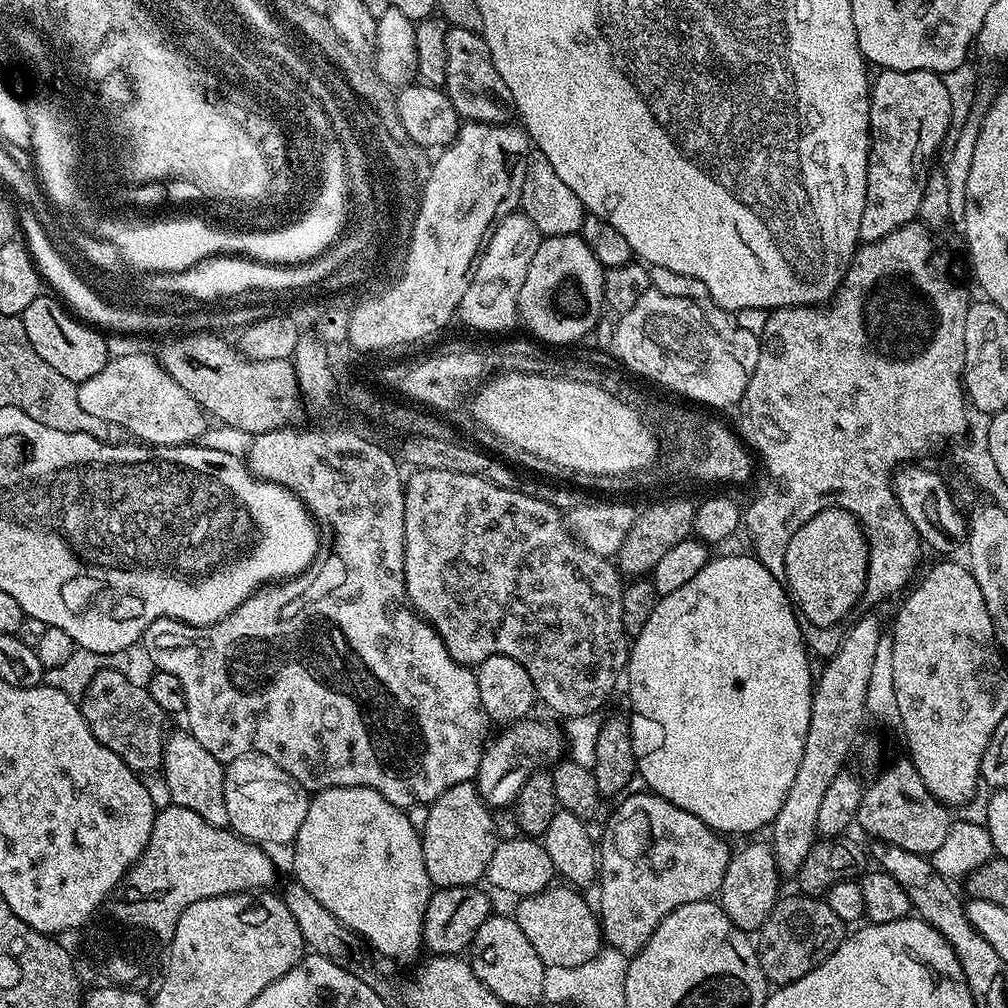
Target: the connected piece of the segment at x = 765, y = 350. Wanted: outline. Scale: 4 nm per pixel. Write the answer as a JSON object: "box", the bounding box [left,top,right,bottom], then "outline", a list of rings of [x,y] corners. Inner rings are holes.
{"box":[739,222,970,604],"outline":[[[913,222],[886,234],[886,238],[875,240],[869,244],[861,243],[852,255],[850,266],[844,272],[844,281],[836,295],[823,306],[807,308],[778,308],[769,315],[766,326],[760,338],[760,353],[758,366],[754,366],[754,374],[750,374],[750,382],[744,391],[742,409],[744,421],[739,431],[743,439],[764,459],[764,485],[760,493],[752,500],[749,508],[742,512],[742,528],[748,531],[752,539],[751,551],[756,559],[774,574],[774,578],[783,581],[784,559],[786,558],[787,543],[800,527],[806,525],[820,511],[827,508],[841,508],[849,511],[860,521],[861,527],[867,533],[867,543],[870,549],[870,567],[864,586],[863,603],[880,604],[891,598],[895,592],[903,593],[913,583],[912,571],[920,560],[922,541],[914,530],[910,518],[902,510],[894,491],[894,469],[897,466],[916,462],[919,456],[927,454],[931,448],[960,436],[968,428],[968,412],[970,405],[964,394],[964,359],[966,358],[966,310],[970,303],[967,296],[954,281],[948,277],[948,268],[942,257],[936,253],[936,244],[932,241],[933,233],[919,222]]]}

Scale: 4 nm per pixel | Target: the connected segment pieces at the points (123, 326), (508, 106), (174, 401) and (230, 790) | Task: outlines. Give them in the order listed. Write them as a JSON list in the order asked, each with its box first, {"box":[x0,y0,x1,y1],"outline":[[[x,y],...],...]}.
[{"box":[18,212,168,338],"outline":[[[24,212],[24,221],[18,224],[18,232],[24,245],[28,247],[34,266],[40,272],[41,281],[47,287],[49,284],[53,288],[49,289],[55,293],[60,303],[79,320],[108,334],[121,332],[124,336],[151,336],[152,338],[164,336],[160,330],[160,328],[168,328],[168,320],[164,320],[164,316],[156,316],[156,312],[136,312],[136,308],[112,308],[112,304],[104,304],[100,296],[92,296],[92,292],[88,292],[88,288],[84,288],[84,284],[80,284],[76,276],[72,276],[72,268],[68,268],[68,264],[64,264],[64,260],[60,260],[60,256],[52,252],[52,244],[44,240],[44,232],[40,232],[40,224],[36,224],[36,220],[28,216],[28,212]]]},{"box":[442,27,517,124],"outline":[[[449,27],[446,34],[446,82],[442,87],[461,121],[507,124],[517,115],[510,89],[506,82],[502,82],[498,66],[494,66],[490,46],[486,46],[483,35],[474,30]]]},{"box":[76,352,210,446],"outline":[[[128,352],[125,356],[113,355],[94,378],[86,378],[76,389],[78,402],[86,414],[102,418],[110,426],[121,424],[133,432],[137,441],[153,446],[178,446],[199,441],[210,420],[203,408],[166,370],[155,355]]]},{"box":[224,752,310,846],"outline":[[[251,752],[249,756],[227,761],[224,769],[224,797],[228,828],[236,835],[261,846],[291,845],[298,830],[302,830],[310,793],[294,777],[286,774],[278,762]]]}]

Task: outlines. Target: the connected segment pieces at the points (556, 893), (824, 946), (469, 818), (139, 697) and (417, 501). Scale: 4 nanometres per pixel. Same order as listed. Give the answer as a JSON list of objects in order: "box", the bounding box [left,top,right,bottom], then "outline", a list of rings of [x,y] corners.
[{"box":[514,886,602,967],"outline":[[[549,886],[544,892],[525,896],[514,911],[514,919],[522,926],[522,934],[534,946],[545,966],[574,967],[590,962],[602,949],[602,933],[597,913],[571,886]]]},{"box":[758,894,846,986],"outline":[[[784,894],[777,899],[774,910],[770,910],[770,918],[766,918],[758,933],[760,965],[772,986],[793,984],[814,970],[826,958],[830,958],[834,950],[838,950],[846,935],[844,920],[830,910],[827,899],[795,895]]]},{"box":[420,783,498,888],"outline":[[[475,783],[450,786],[450,790],[427,805],[426,812],[428,817],[424,820],[424,828],[422,824],[420,841],[426,874],[430,874],[432,885],[436,888],[479,885],[485,879],[498,837],[492,821],[493,809],[484,803]]]},{"box":[79,666,166,774],"outline":[[[105,666],[86,686],[79,706],[94,738],[98,738],[102,746],[114,750],[114,754],[118,754],[118,758],[122,758],[133,772],[145,774],[155,768],[157,771],[163,765],[166,714],[162,706],[156,705],[154,698],[150,698],[147,687],[135,685],[118,668]]]},{"box":[404,468,630,718],"outline":[[[417,468],[404,481],[404,589],[408,595],[408,603],[411,604],[422,619],[427,622],[431,628],[442,638],[442,642],[446,646],[446,650],[450,654],[450,658],[454,658],[459,664],[469,666],[479,666],[486,658],[491,656],[514,656],[516,661],[523,668],[528,670],[530,678],[536,687],[536,695],[539,703],[545,704],[552,712],[557,712],[561,718],[569,718],[580,715],[594,715],[601,711],[603,704],[607,702],[608,695],[616,688],[616,679],[621,679],[622,673],[625,671],[628,662],[628,653],[630,651],[630,637],[624,631],[622,626],[622,594],[624,593],[624,584],[622,583],[621,573],[618,571],[617,565],[613,563],[607,556],[599,556],[594,554],[594,550],[590,550],[585,544],[581,544],[575,536],[572,535],[565,517],[562,515],[561,509],[554,507],[546,500],[541,500],[539,495],[532,494],[527,496],[527,491],[517,490],[515,488],[503,488],[502,486],[494,486],[494,482],[484,480],[480,476],[474,474],[454,474],[454,470],[430,470],[429,468]]]}]

